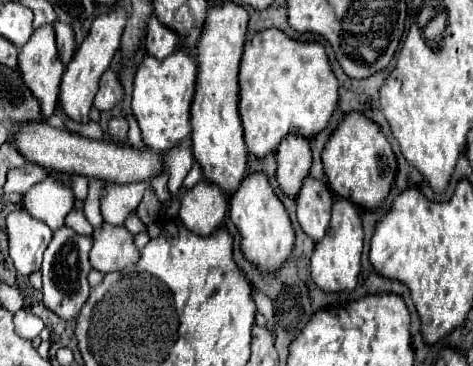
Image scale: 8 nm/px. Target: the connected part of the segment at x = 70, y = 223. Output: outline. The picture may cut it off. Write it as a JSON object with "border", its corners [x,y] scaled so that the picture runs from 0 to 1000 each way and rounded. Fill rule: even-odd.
{"border":[[[152,574],[140,590],[140,617],[152,623],[152,628],[161,628],[173,645],[190,645],[195,639],[195,617],[186,612],[186,601],[182,601],[182,590],[178,590],[173,574]]]}

